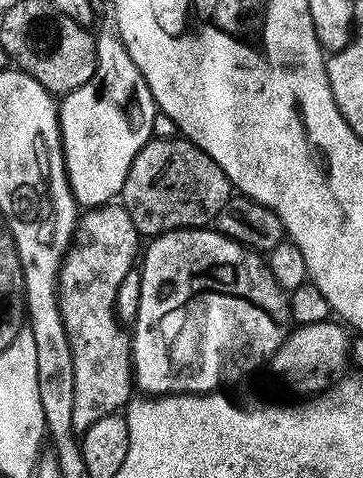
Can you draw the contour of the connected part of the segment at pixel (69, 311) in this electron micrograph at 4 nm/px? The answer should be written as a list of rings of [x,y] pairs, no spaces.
[[[107,204],[97,206],[94,209],[87,209],[85,213],[78,219],[78,224],[74,228],[74,240],[70,244],[70,250],[66,253],[66,259],[62,262],[62,267],[58,273],[58,303],[60,304],[60,312],[64,320],[64,328],[68,336],[68,344],[72,352],[72,372],[74,373],[75,396],[72,404],[72,420],[73,430],[76,434],[86,431],[98,419],[102,419],[104,414],[113,414],[121,411],[123,407],[131,401],[130,386],[132,390],[132,379],[134,377],[134,359],[132,357],[132,338],[128,333],[127,327],[118,321],[115,306],[117,304],[117,290],[120,288],[124,278],[129,276],[135,269],[136,263],[140,258],[140,246],[138,250],[138,242],[140,235],[136,226],[132,222],[125,207],[122,204]]]

